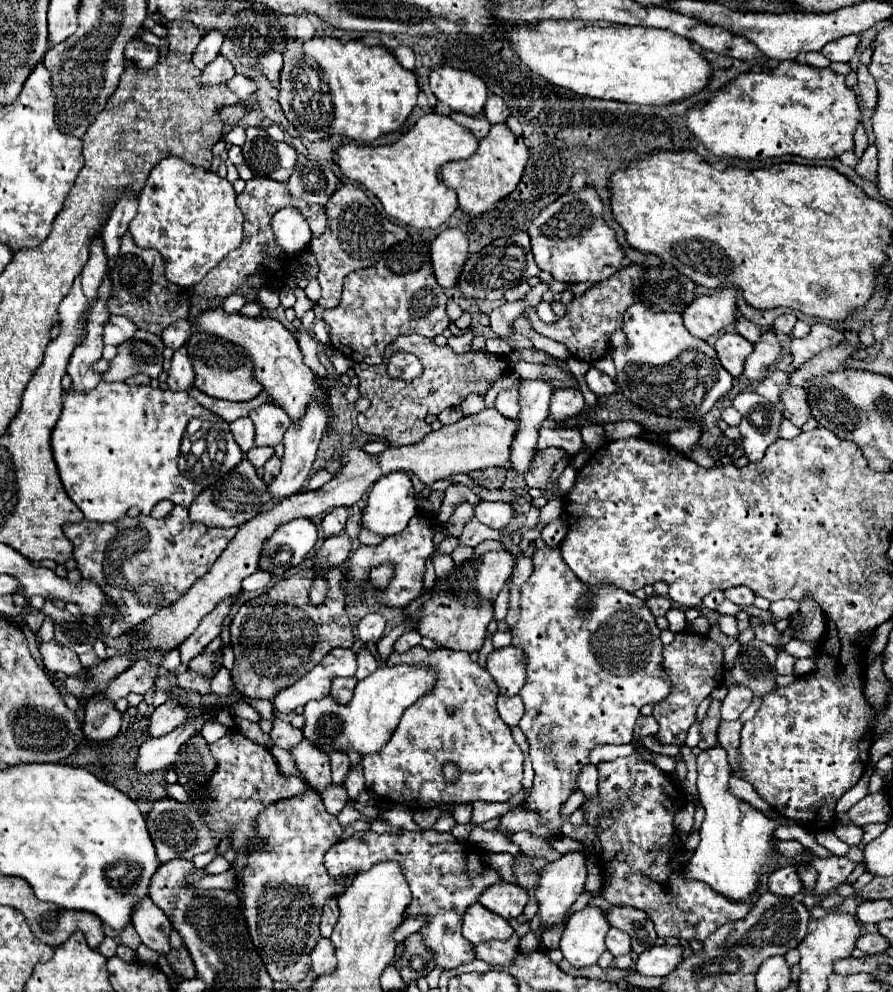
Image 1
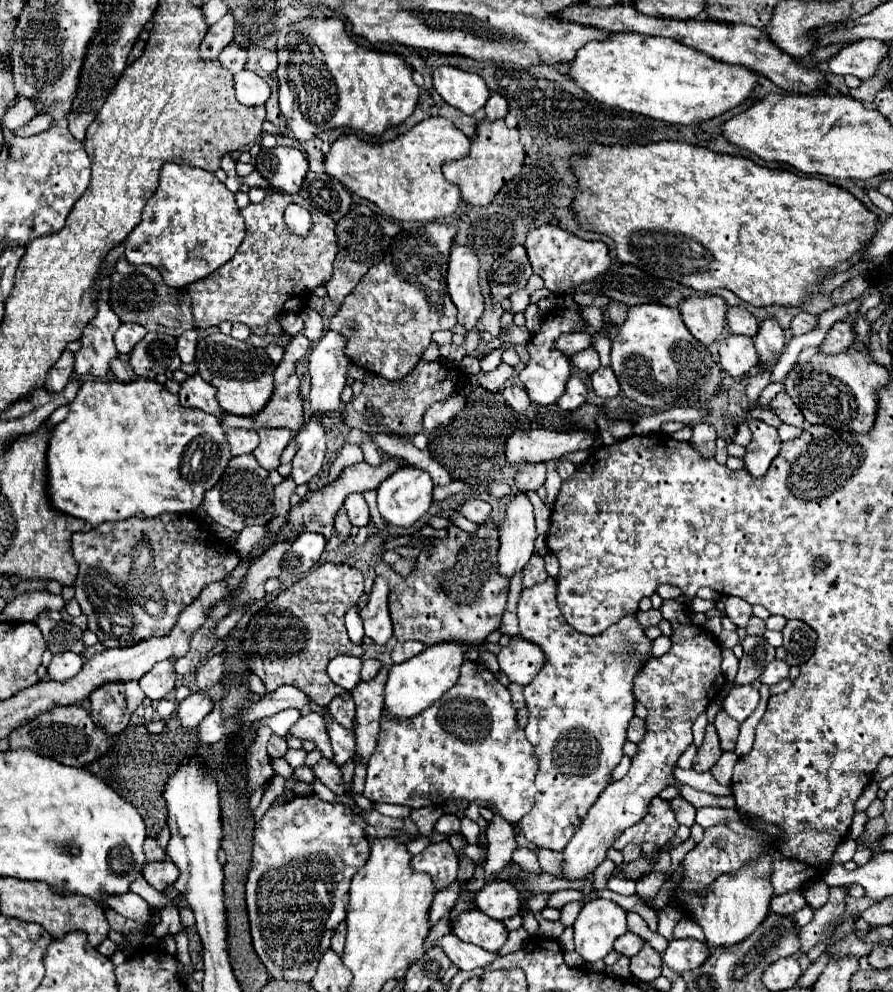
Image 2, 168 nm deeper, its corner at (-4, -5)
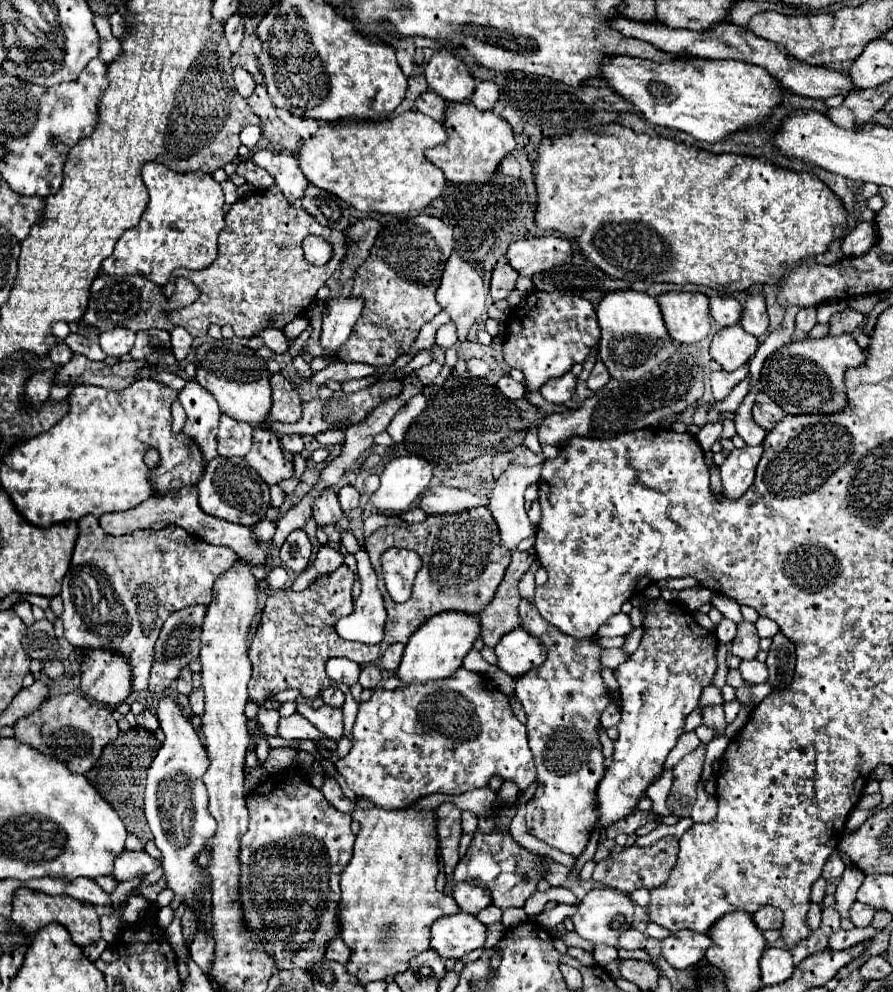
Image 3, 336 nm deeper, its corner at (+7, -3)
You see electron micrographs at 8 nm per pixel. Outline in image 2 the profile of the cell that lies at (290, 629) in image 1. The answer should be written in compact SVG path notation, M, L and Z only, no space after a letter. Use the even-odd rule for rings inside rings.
M321 564L303 580L279 592L261 612L257 612L245 634L243 650L251 658L251 672L261 678L267 692L289 684L299 688L317 706L327 706L345 690L327 676L327 664L339 654L363 656L361 644L353 644L347 636L343 616L357 604L363 594L363 574L349 564Z

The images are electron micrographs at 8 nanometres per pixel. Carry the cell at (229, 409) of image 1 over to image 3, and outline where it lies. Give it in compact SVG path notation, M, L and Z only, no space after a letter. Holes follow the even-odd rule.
M280 372L272 374L272 408L264 422L298 422L302 416L302 400L294 384Z

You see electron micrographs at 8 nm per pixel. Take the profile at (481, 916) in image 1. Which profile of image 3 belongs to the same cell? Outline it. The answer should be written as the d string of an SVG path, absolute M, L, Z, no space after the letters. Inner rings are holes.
M462 910L432 924L432 948L442 958L462 958L476 948L484 948L488 926Z

